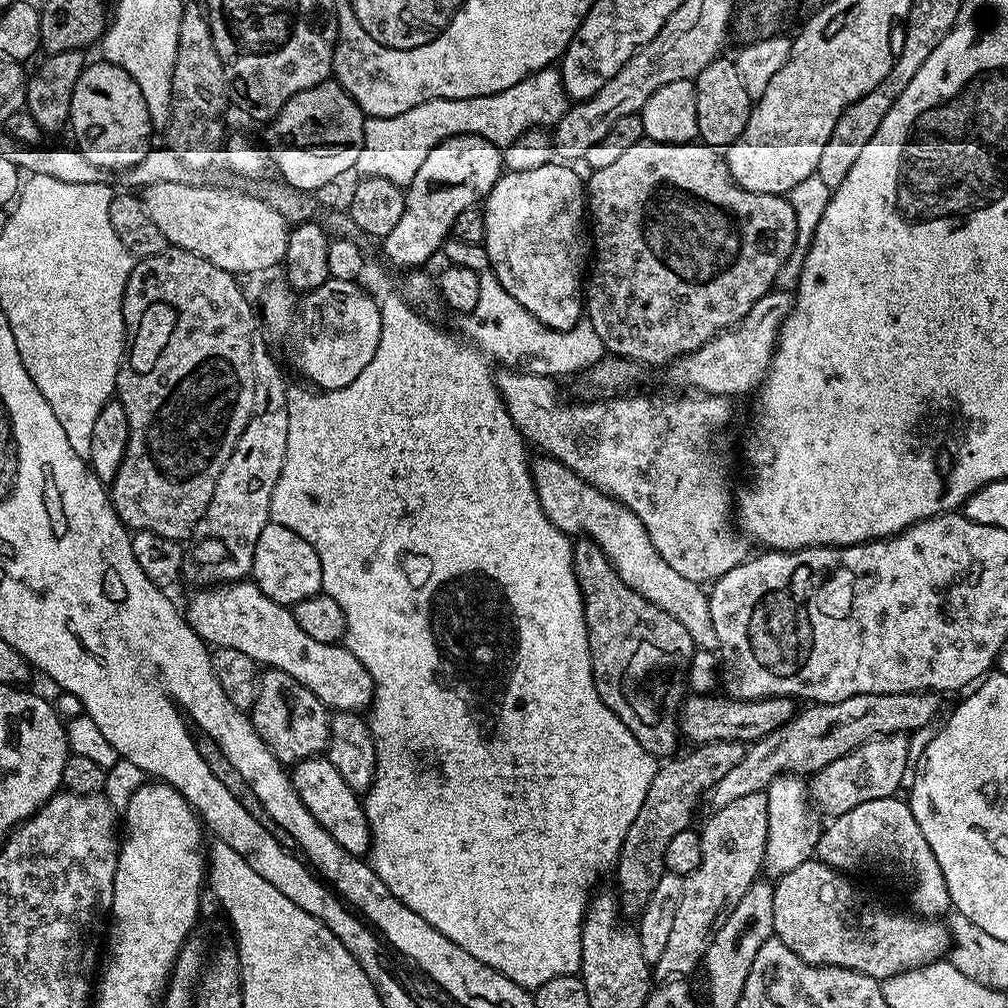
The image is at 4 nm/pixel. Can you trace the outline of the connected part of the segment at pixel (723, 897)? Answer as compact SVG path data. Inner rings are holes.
M764 792L746 794L746 798L738 798L711 814L704 828L699 829L702 862L698 870L684 877L684 893L674 913L674 927L670 929L662 958L654 965L655 979L660 982L691 977L691 972L701 967L712 933L726 922L730 910L738 906L738 898L750 890L762 872L768 833L767 795Z

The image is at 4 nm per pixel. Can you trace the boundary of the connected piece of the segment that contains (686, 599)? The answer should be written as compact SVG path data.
M549 456L538 458L540 459L535 459L531 465L532 479L539 504L550 518L551 524L569 536L583 534L587 539L595 541L626 586L642 594L647 601L654 602L660 609L666 610L672 617L677 617L678 622L691 634L692 645L696 650L717 653L720 643L710 616L707 591L671 569L670 564L658 554L641 520L625 504L618 503L588 484L559 460Z

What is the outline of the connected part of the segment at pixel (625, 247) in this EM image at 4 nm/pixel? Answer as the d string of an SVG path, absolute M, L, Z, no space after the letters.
M650 139L638 141L634 146L630 146L630 150L625 150L622 155L616 159L610 166L602 166L595 169L591 173L592 177L586 180L586 212L590 217L590 236L594 241L594 259L590 264L590 275L586 280L586 320L594 326L594 330L598 333L598 338L602 338L602 346L605 353L611 354L613 357L621 360L631 360L633 364L647 366L647 364L661 364L667 366L680 356L690 354L694 350L698 350L698 346L702 346L706 342L710 342L710 338L714 338L718 333L724 332L728 328L734 328L739 324L742 318L746 318L746 314L750 314L750 306L754 306L754 302L758 302L758 298L762 298L766 293L773 291L776 279L780 276L780 271L784 268L784 263L788 260L788 255L794 252L796 248L796 219L794 218L794 206L788 201L787 195L781 194L762 194L761 192L751 192L742 186L738 186L734 182L734 178L730 174L730 170L726 166L721 149L711 148L703 142L693 142L690 144L663 144L662 142L654 142Z

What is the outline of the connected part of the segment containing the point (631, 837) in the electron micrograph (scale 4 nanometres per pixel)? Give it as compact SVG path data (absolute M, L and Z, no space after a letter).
M715 740L693 747L693 752L685 756L673 755L657 767L650 790L646 790L646 802L642 802L638 818L630 822L630 830L626 830L626 838L620 847L620 859L614 865L616 880L620 883L618 899L625 917L636 918L644 911L650 894L654 894L654 886L658 886L664 877L666 846L670 846L674 834L690 827L700 800L702 804L706 793L742 762L744 749L745 745L739 740Z

